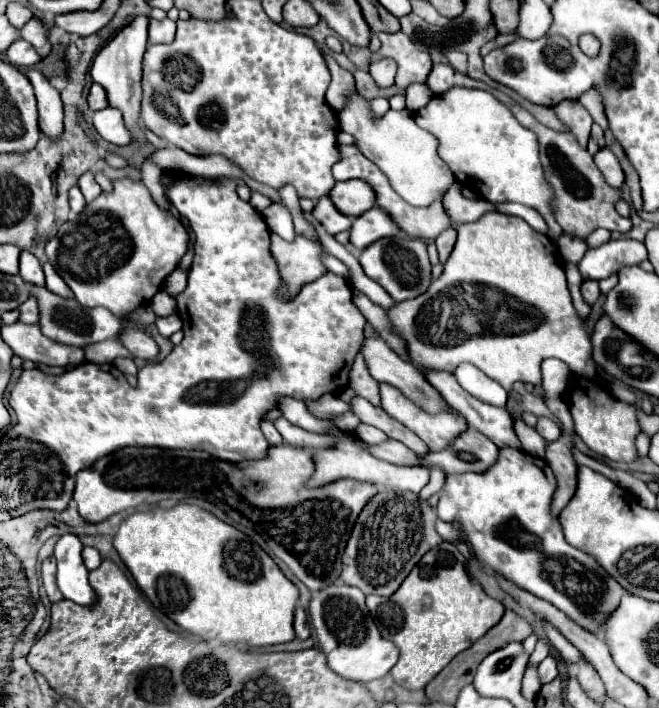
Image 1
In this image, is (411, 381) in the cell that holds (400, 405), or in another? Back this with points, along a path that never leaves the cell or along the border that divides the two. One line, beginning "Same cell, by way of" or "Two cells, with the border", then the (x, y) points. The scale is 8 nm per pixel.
Two cells, with the border (380, 383), (395, 386), (406, 398), (412, 400), (416, 406), (428, 412), (428, 414), (439, 414), (448, 411), (457, 417), (463, 417)

